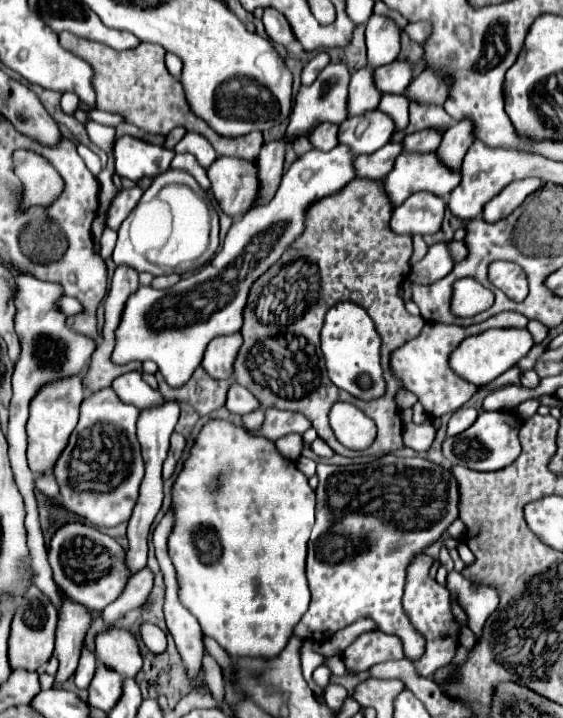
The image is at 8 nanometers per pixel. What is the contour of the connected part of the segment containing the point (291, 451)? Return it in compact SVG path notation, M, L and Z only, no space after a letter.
M287 434L287 436L279 438L275 444L277 444L277 452L281 452L285 458L289 458L293 462L301 456L301 450L303 450L301 434Z

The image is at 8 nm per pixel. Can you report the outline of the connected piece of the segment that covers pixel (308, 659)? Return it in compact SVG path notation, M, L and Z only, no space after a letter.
M303 640L300 655L302 672L305 680L316 696L320 699L324 699L325 692L324 690L318 690L318 685L312 679L312 673L317 667L323 665L326 657L314 652L313 643L309 640Z

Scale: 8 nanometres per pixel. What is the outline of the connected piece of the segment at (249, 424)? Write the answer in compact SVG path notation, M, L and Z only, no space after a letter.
M259 408L259 410L255 410L255 412L251 412L251 414L247 414L247 416L243 416L243 426L245 426L245 428L249 428L249 430L259 428L259 426L261 426L261 422L263 422L261 408Z

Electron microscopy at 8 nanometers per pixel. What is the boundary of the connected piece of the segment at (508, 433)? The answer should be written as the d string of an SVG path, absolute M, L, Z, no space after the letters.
M481 412L471 428L443 442L443 454L451 464L461 464L479 472L493 472L509 466L521 454L521 420L513 412Z

